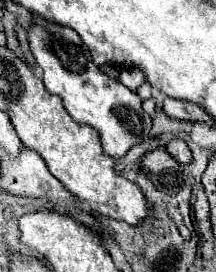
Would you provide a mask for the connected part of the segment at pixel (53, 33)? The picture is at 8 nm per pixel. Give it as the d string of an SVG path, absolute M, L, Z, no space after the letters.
M34 16L34 26L28 30L30 50L44 70L44 84L50 94L62 98L66 112L80 124L88 124L100 132L104 152L114 160L122 158L132 146L142 144L150 136L152 118L142 110L142 100L136 92L128 90L122 82L106 76L90 58L88 46L80 36L60 24L48 22L40 16Z

